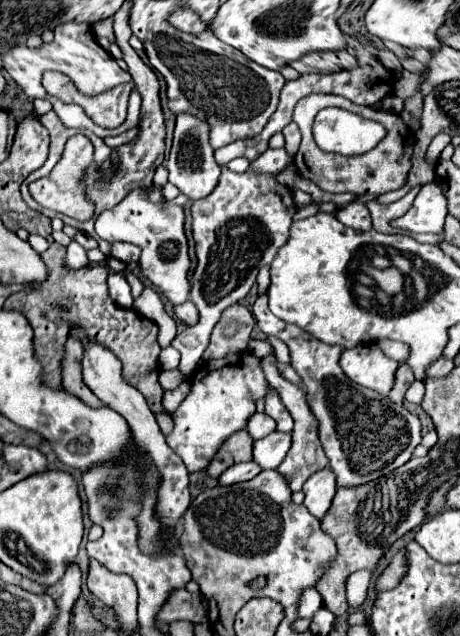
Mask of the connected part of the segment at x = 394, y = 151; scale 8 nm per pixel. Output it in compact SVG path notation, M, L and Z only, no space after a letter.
M310 94L308 98L302 98L296 108L294 108L294 122L298 124L300 132L302 132L302 142L298 152L294 154L294 164L298 168L298 174L302 178L312 180L316 186L320 186L324 192L330 194L340 194L340 192L356 192L356 194L384 194L390 190L398 190L400 186L404 186L406 178L408 178L408 170L412 166L410 162L410 154L412 154L412 132L408 126L404 126L402 118L398 114L392 112L380 112L378 122L384 124L386 128L386 136L382 138L382 142L378 142L378 146L374 146L370 152L362 154L362 156L340 156L340 154L330 154L324 152L316 146L314 138L312 138L312 122L314 116L328 106L338 106L338 108L366 108L366 106L356 106L352 102L348 102L342 96L328 96L328 94Z

